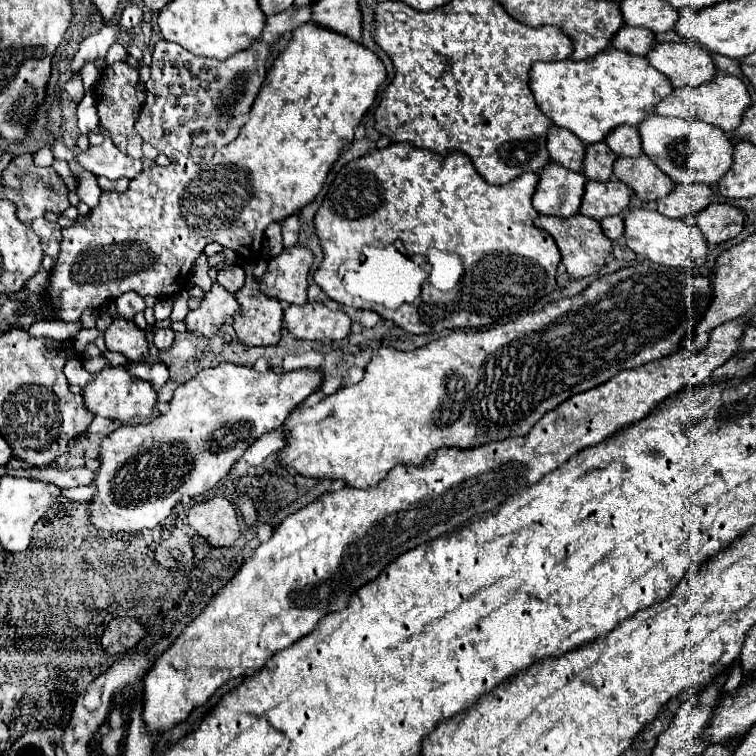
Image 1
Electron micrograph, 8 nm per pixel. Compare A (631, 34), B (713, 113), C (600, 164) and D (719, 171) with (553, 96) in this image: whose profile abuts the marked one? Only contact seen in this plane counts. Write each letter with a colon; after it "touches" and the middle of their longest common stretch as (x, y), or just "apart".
A: touches (628, 51)
B: touches (663, 99)
C: touches (595, 143)
D: touches (645, 118)

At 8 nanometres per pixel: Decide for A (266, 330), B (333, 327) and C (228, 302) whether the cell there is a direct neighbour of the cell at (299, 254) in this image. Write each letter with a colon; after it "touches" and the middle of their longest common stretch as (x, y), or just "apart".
A: touches (260, 282)
B: touches (299, 304)
C: apart

